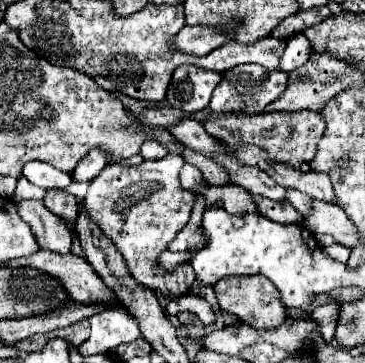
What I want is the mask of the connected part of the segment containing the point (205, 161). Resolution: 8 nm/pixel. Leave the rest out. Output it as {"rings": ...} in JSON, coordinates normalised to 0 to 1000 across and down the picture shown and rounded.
{"rings":[[[499,405],[493,416],[504,416],[504,421],[493,421],[499,438],[504,438],[510,449],[521,449],[521,455],[553,466],[553,477],[564,477],[559,488],[564,488],[575,504],[586,504],[586,510],[630,504],[630,482],[625,482],[625,471],[619,471],[608,455],[597,455],[592,444],[581,444],[581,438],[559,433],[559,427],[548,427],[548,421],[515,410],[515,405]]]}

